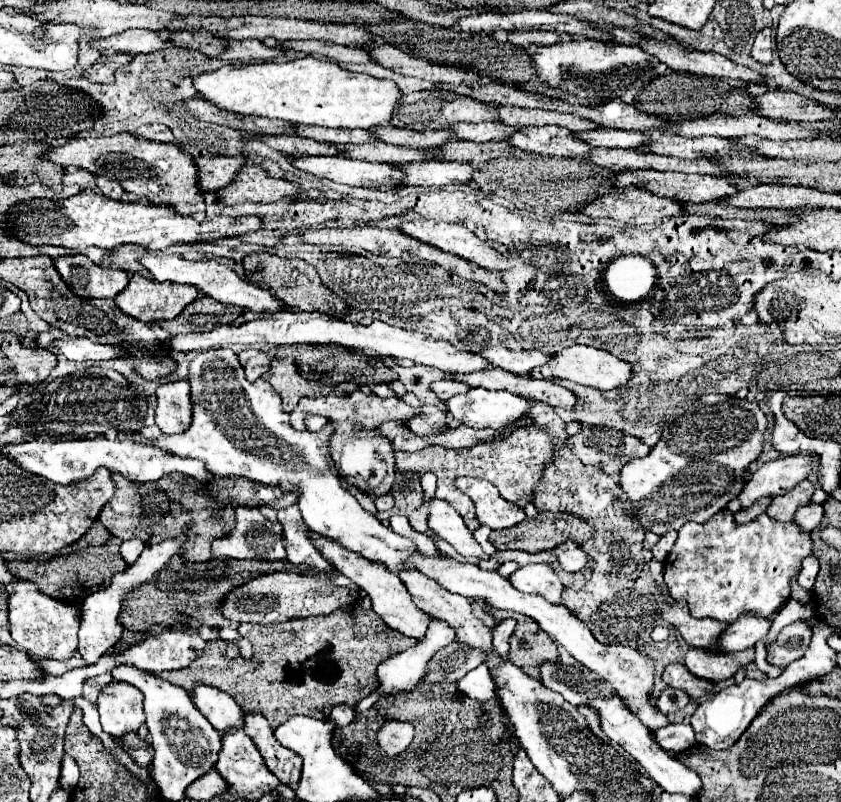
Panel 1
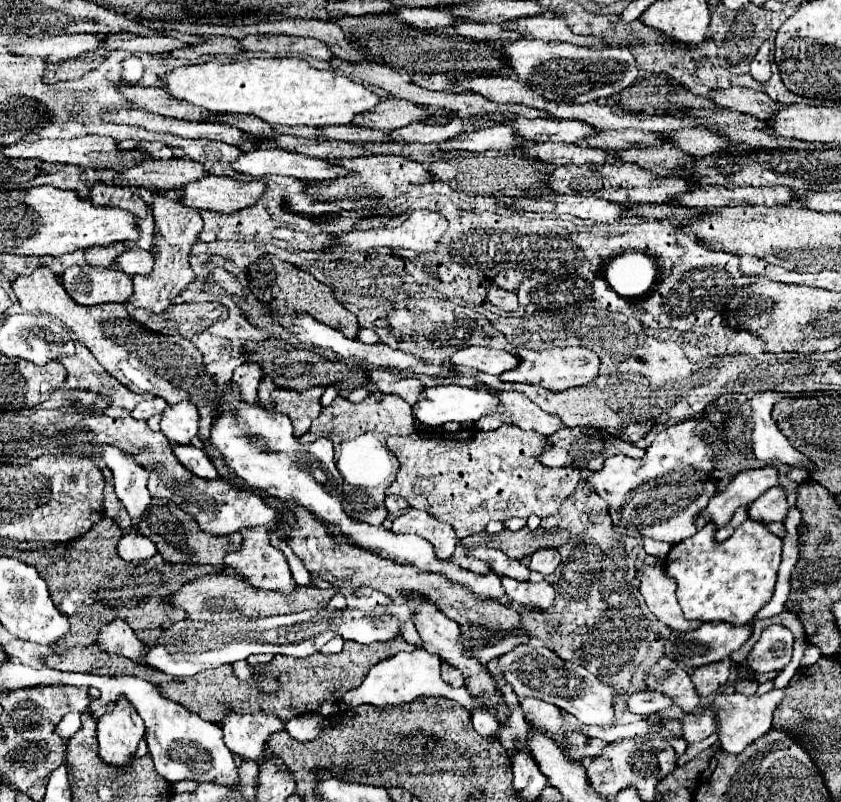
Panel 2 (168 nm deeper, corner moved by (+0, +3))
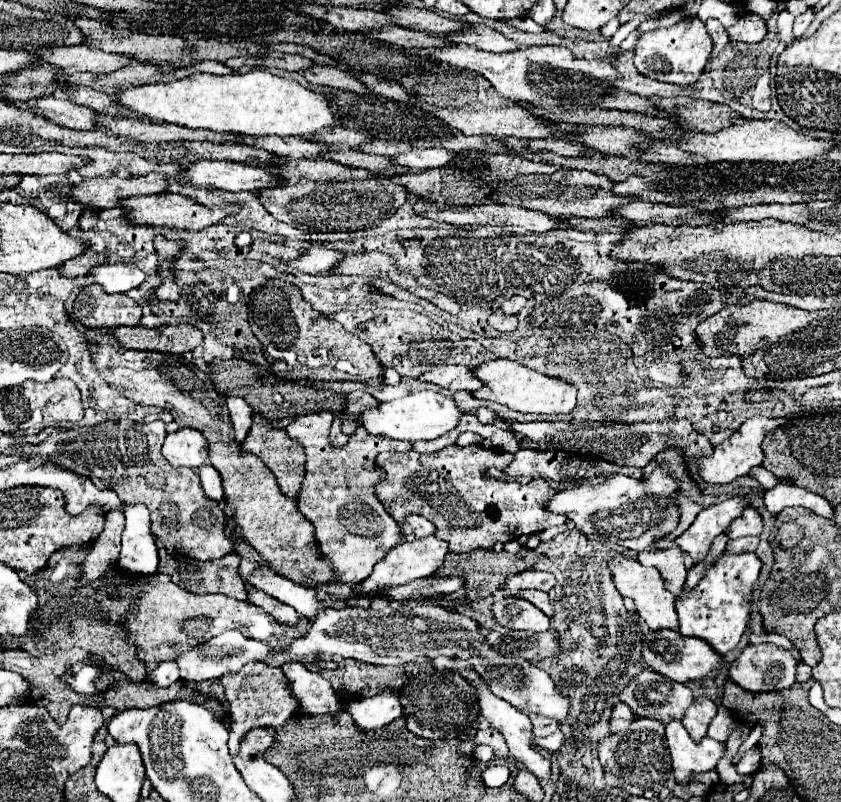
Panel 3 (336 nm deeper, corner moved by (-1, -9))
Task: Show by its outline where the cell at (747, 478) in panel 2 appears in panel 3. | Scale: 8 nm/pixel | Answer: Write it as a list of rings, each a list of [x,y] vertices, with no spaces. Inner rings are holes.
[[[735,495],[723,503],[717,503],[709,509],[703,509],[695,517],[691,527],[675,539],[675,545],[691,557],[691,565],[697,565],[699,561],[705,559],[705,555],[711,547],[711,541],[717,535],[725,533],[727,527],[731,525],[731,521],[737,519],[747,505],[749,505],[747,497]]]

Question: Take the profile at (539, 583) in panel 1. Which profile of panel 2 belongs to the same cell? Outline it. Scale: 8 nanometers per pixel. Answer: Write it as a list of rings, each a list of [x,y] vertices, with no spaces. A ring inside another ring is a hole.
[[[502,577],[502,587],[508,593],[510,599],[518,603],[526,603],[532,607],[538,607],[546,611],[554,601],[554,585],[550,581],[530,581],[530,583],[518,583],[518,579],[506,579]]]

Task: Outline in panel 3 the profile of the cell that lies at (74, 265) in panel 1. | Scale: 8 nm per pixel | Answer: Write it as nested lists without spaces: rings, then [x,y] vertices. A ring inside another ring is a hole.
[[[99,285],[75,289],[65,301],[71,321],[83,327],[135,327],[141,323],[141,305],[123,293],[109,295]]]

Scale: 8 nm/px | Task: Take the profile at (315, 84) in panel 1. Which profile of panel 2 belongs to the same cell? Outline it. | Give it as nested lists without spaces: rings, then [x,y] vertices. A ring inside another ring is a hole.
[[[298,57],[244,59],[232,63],[214,59],[202,65],[178,67],[162,79],[172,97],[190,101],[210,113],[256,115],[274,125],[348,125],[356,115],[366,113],[380,103],[380,95],[364,85],[334,71],[314,69],[308,61]]]

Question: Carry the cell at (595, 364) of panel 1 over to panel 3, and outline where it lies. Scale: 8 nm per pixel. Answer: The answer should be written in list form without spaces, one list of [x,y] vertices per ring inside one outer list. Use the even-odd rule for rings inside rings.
[[[495,359],[487,361],[479,367],[473,369],[473,375],[483,381],[483,387],[475,393],[471,393],[475,399],[485,399],[485,401],[495,401],[501,403],[513,411],[519,413],[571,413],[575,405],[575,395],[577,389],[561,379],[541,375],[529,367],[519,365],[517,361],[509,359]]]

